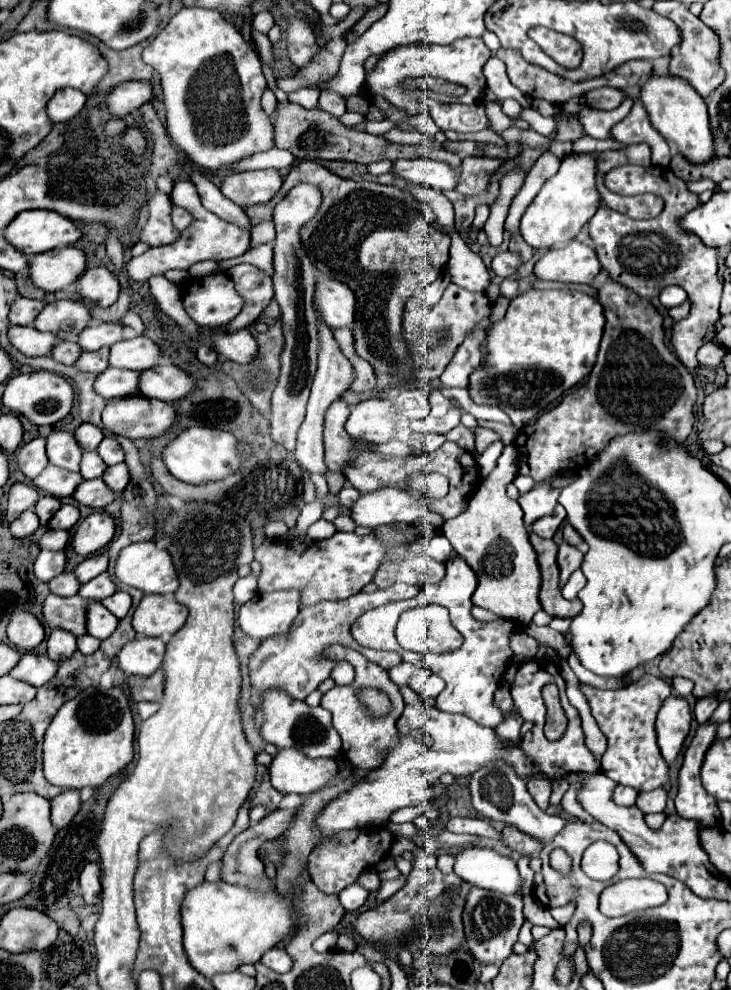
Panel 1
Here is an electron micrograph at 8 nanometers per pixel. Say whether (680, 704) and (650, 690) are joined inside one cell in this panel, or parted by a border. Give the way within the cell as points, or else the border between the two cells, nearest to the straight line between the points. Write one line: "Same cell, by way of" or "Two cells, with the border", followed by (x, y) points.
Two cells, with the border (669, 767), (657, 743), (655, 723), (658, 712), (666, 698), (673, 695)

